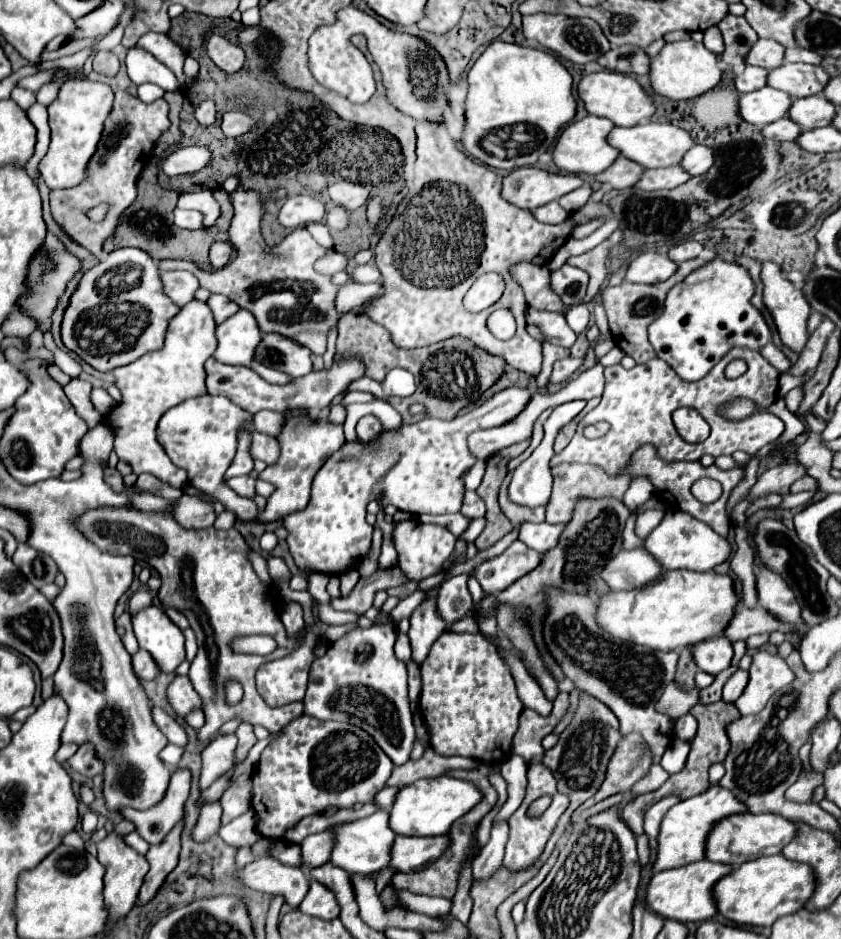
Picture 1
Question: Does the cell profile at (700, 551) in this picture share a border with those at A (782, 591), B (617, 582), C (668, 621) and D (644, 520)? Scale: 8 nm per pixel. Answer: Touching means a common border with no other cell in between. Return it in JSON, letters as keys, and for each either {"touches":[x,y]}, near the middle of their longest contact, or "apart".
{"A":"apart","B":{"touches":[654,555]},"C":{"touches":[688,569]},"D":{"touches":[656,526]}}

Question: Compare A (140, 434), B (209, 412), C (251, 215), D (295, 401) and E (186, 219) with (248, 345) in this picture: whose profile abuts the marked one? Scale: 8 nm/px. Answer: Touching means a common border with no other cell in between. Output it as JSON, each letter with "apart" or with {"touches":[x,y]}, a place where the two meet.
{"A":{"touches":[216,340]},"B":"apart","C":{"touches":[255,318]},"D":{"touches":[229,363]},"E":"apart"}

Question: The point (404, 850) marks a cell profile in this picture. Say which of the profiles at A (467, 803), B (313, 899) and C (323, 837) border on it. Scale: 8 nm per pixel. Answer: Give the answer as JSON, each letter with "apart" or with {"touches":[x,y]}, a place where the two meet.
{"A":{"touches":[422,835]},"B":"apart","C":"apart"}

